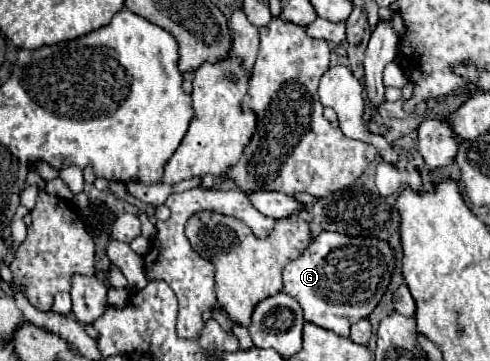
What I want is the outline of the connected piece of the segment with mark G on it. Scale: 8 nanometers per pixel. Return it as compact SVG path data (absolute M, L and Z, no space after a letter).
M324 231L312 239L302 257L284 269L284 293L290 293L302 307L304 319L336 335L348 337L350 327L368 317L380 303L396 267L394 251L386 241L370 237L346 237Z

